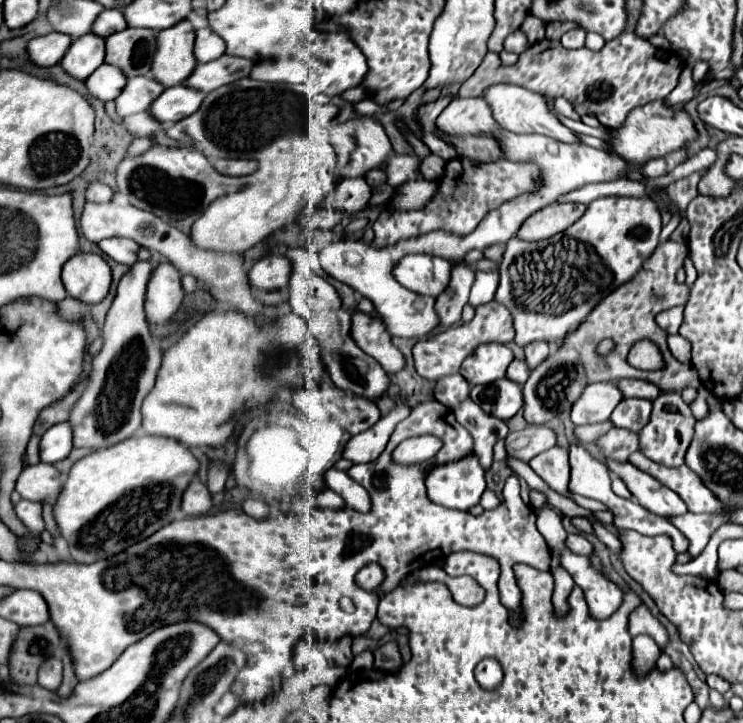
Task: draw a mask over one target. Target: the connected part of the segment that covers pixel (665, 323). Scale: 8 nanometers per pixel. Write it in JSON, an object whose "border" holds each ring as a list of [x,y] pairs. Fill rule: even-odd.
{"border":[[[673,307],[673,309],[667,309],[667,311],[661,311],[657,315],[657,325],[667,331],[667,333],[677,333],[679,325],[683,323],[683,307]]]}

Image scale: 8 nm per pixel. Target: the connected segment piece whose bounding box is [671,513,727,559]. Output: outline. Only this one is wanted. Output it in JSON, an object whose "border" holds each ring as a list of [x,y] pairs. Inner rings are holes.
{"border":[[[685,513],[681,517],[673,517],[671,523],[689,539],[689,553],[695,559],[707,545],[709,537],[727,523],[727,515],[693,515]]]}

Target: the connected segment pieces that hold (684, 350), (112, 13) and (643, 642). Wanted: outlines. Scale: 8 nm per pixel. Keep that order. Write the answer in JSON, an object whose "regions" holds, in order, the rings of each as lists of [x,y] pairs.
{"regions":[[[[669,335],[667,337],[667,345],[669,345],[669,351],[677,357],[677,361],[689,363],[689,359],[691,359],[691,345],[681,335]]],[[[105,9],[103,15],[99,15],[99,19],[93,23],[93,33],[99,37],[107,37],[113,35],[115,31],[123,31],[127,27],[125,15],[119,9]]],[[[637,635],[633,639],[633,657],[635,657],[633,665],[635,665],[635,671],[639,675],[643,675],[649,669],[653,669],[659,653],[661,653],[661,649],[653,641],[653,637],[649,637],[649,635]]]]}

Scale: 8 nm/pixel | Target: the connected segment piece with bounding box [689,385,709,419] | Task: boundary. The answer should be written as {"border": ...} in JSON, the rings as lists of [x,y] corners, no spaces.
{"border":[[[701,385],[697,390],[697,397],[695,401],[689,405],[693,415],[698,419],[701,419],[707,415],[708,406],[706,404],[706,398],[708,394],[709,391]]]}

